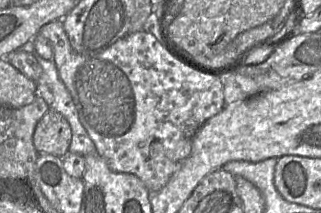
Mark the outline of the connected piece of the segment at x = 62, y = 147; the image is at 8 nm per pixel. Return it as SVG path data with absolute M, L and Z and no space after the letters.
M49 108L36 125L33 144L39 153L63 158L69 152L72 130L68 121Z

